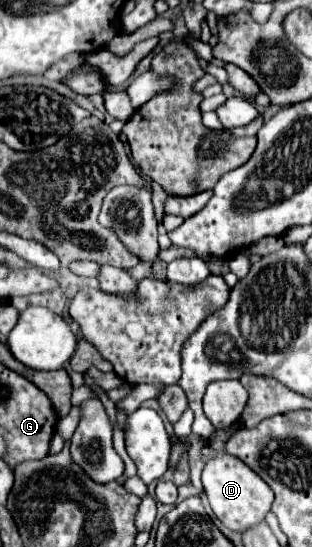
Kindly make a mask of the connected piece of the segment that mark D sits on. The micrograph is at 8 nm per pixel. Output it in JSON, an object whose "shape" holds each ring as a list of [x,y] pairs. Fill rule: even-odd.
{"shape":[[[222,453],[206,463],[202,471],[202,485],[216,517],[228,529],[234,529],[234,531],[246,531],[248,527],[260,523],[270,511],[270,505],[274,501],[274,493],[262,481],[262,477],[250,471],[250,467],[242,465],[242,461],[238,461],[236,457],[230,457],[230,453]]]}

